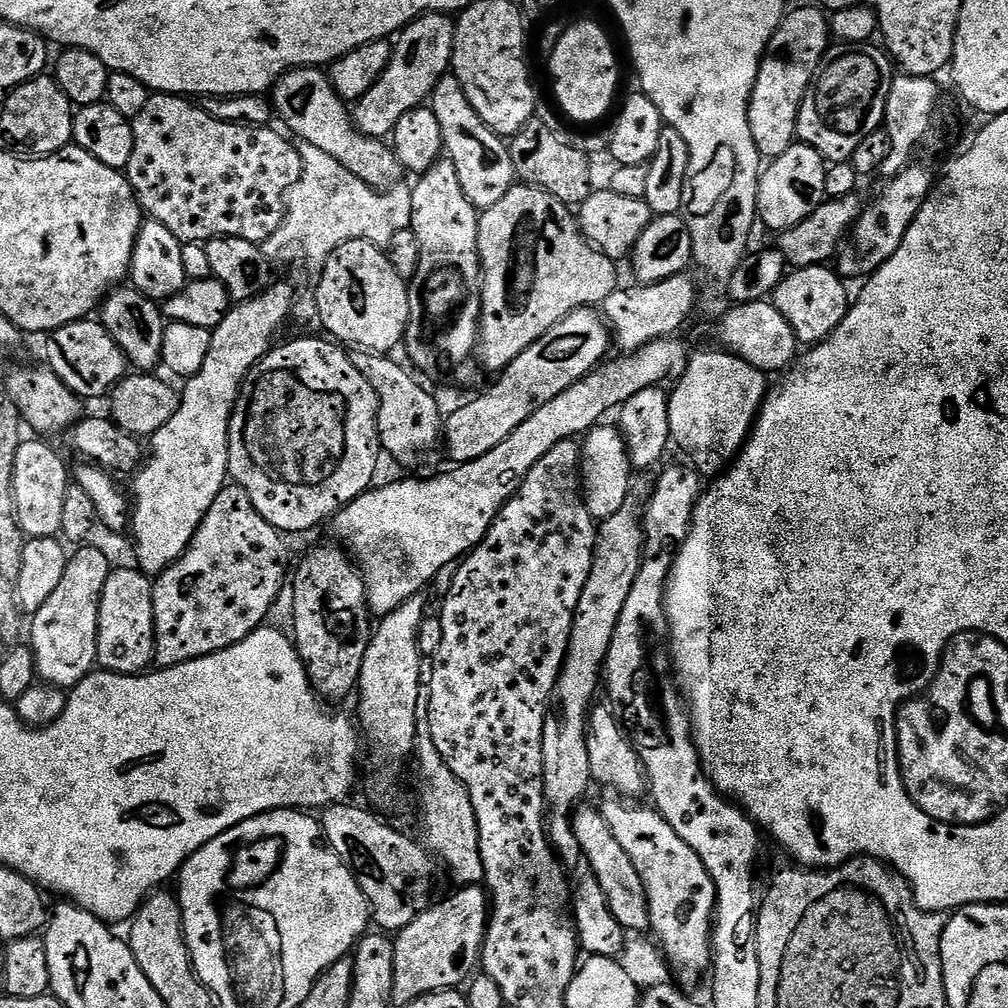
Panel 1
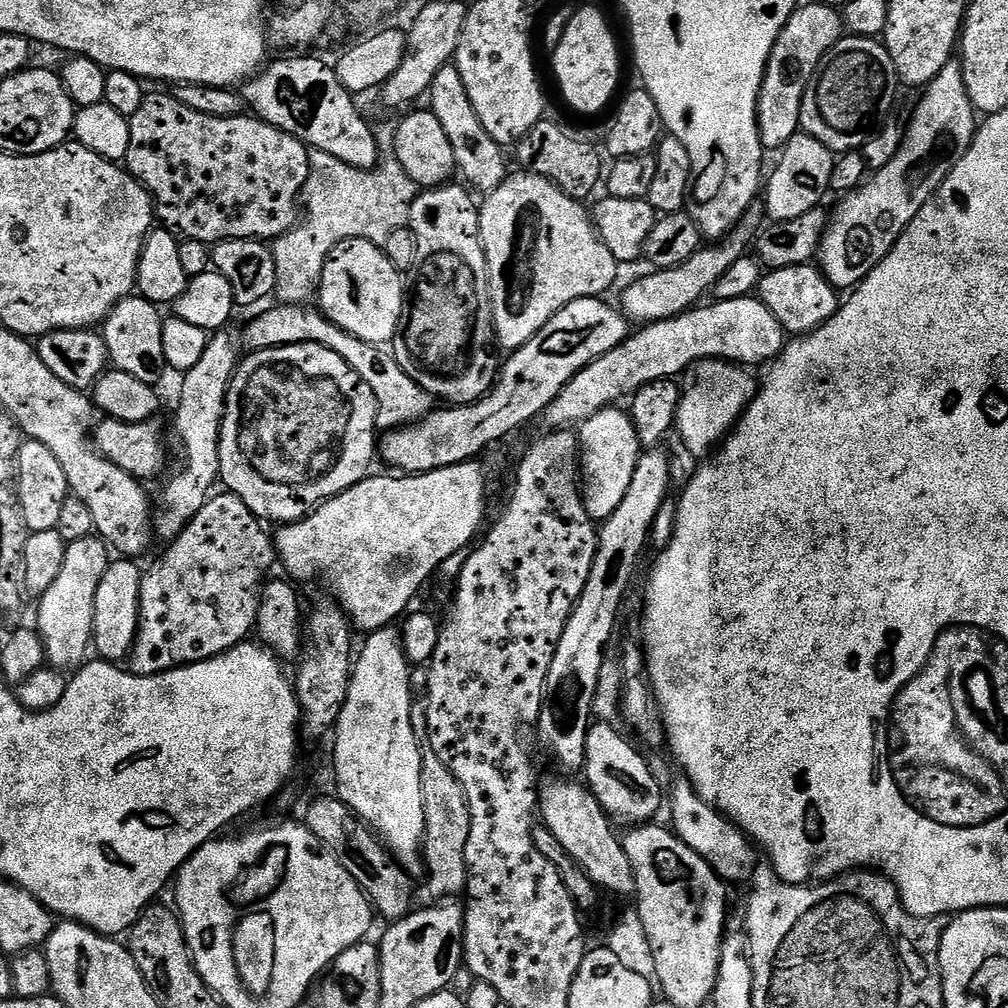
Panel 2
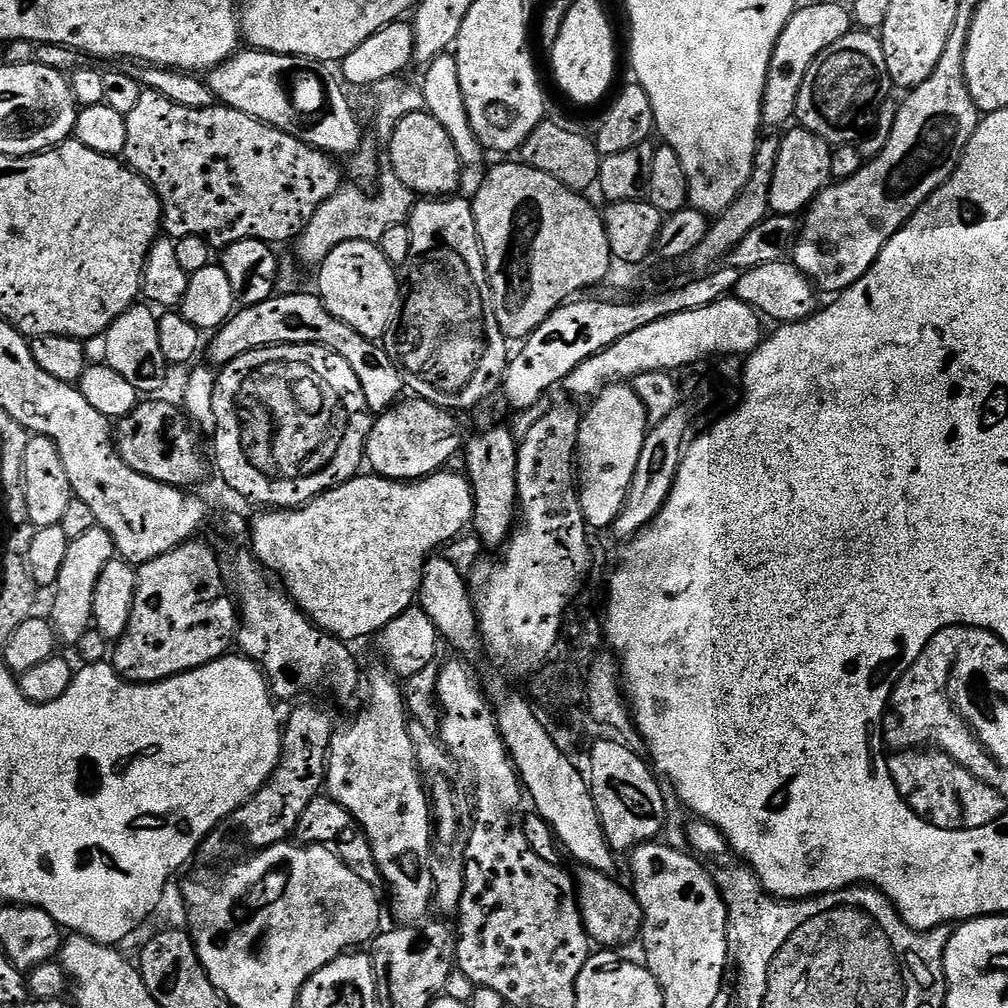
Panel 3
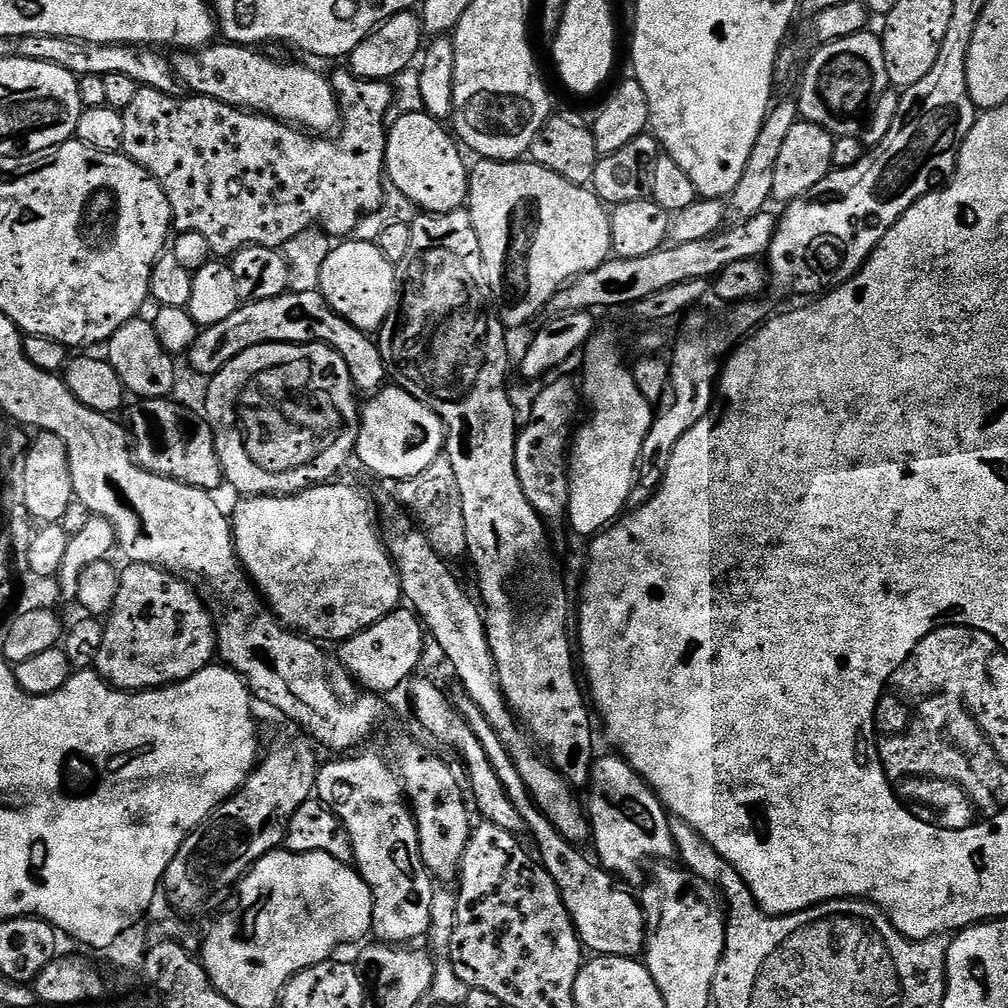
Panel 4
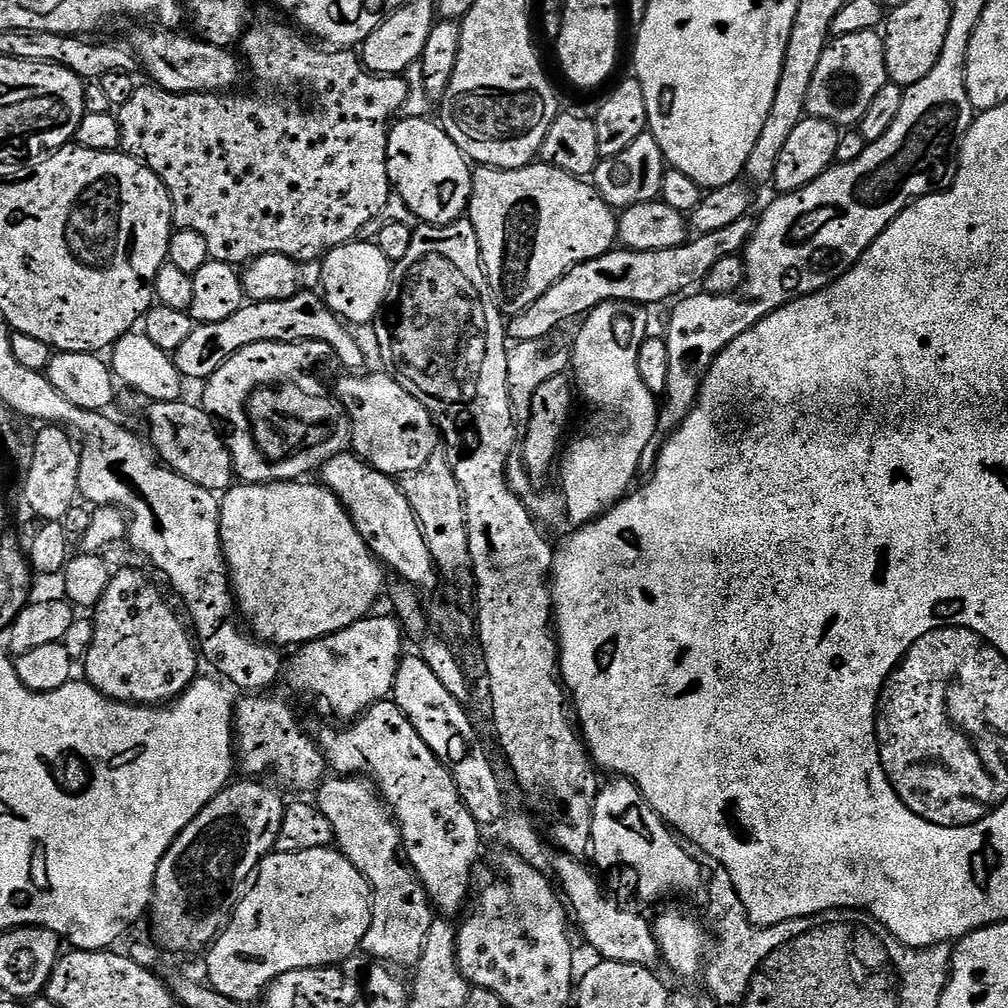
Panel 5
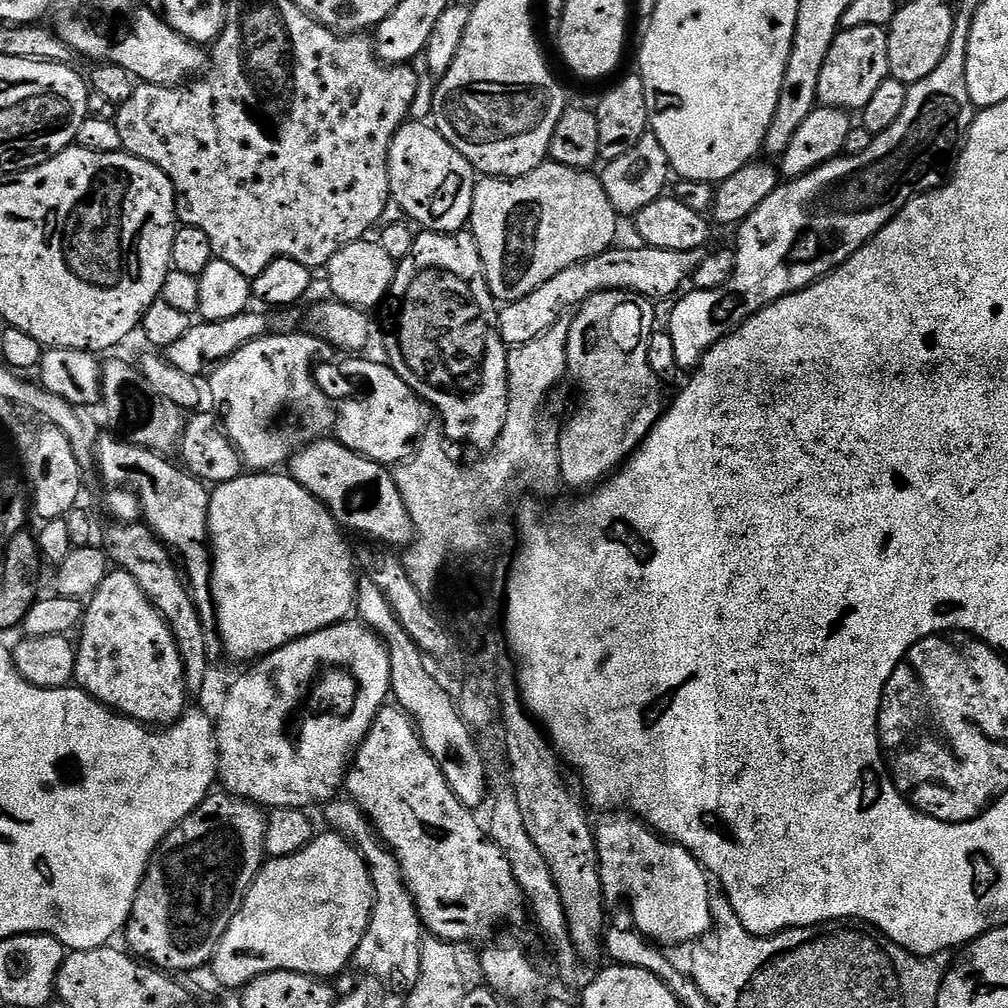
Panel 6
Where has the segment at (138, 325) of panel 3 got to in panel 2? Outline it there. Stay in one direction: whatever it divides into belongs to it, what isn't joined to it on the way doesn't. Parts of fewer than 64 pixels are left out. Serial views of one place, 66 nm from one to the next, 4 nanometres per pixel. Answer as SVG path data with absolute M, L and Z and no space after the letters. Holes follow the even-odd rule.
M133 294L120 300L102 325L104 345L111 367L117 372L134 374L138 382L153 386L159 385L159 380L163 378L164 372L166 373L162 354L162 326L165 317L160 316L160 312L161 309L157 305L139 294Z

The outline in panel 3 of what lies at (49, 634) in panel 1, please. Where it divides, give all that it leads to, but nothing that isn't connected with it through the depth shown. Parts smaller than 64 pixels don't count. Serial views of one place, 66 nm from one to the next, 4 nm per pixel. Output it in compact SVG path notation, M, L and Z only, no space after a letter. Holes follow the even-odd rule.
M102 527L86 530L82 538L74 538L68 542L66 558L62 561L62 570L58 574L52 596L52 613L50 619L52 627L56 629L59 643L76 644L92 624L92 595L94 586L98 582L98 574L106 570L106 562L110 562L117 555L114 542L110 534Z

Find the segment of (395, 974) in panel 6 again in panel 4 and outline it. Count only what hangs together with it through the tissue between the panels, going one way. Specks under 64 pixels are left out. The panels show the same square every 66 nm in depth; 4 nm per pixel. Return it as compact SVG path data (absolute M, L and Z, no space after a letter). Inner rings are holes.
M357 751L344 754L332 761L321 763L316 779L315 795L344 823L352 842L354 867L366 883L372 887L374 914L371 935L377 941L393 946L408 946L419 938L427 937L430 926L430 905L437 885L422 858L416 818L412 814L404 786L397 769L388 764L376 752Z

